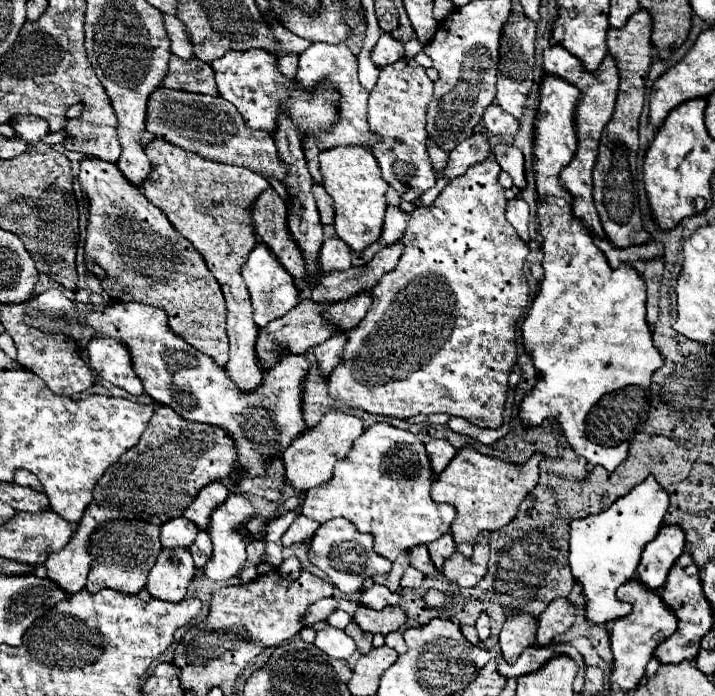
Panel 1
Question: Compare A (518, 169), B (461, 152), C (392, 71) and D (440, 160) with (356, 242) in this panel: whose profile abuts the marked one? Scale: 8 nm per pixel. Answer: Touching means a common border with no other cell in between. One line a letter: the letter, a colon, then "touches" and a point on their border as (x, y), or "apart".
A: apart
B: apart
C: touches (379, 167)
D: apart

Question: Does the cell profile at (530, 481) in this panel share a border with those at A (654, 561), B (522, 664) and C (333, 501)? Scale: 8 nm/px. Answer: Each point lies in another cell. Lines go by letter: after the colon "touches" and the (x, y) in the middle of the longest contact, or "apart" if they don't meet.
A: apart
B: apart
C: touches (443, 502)

